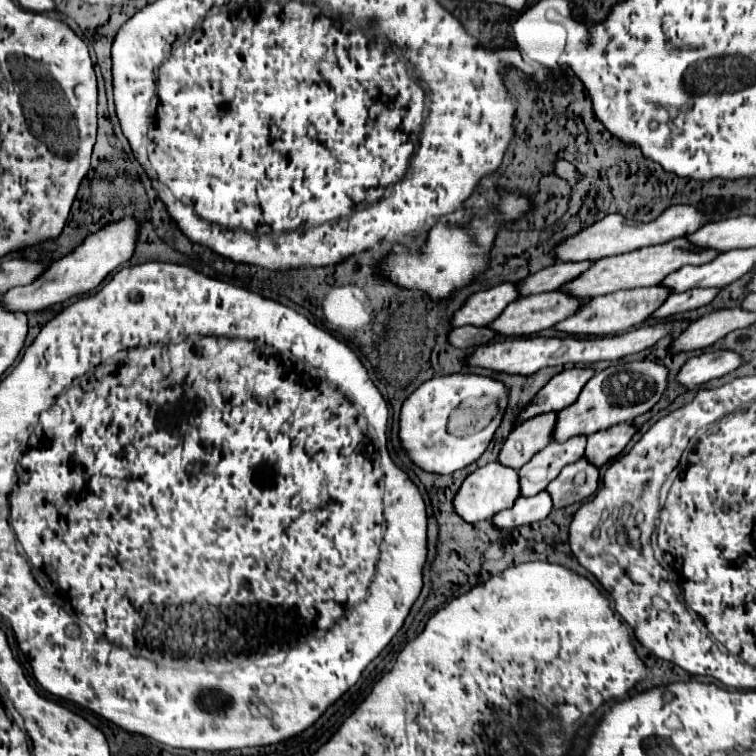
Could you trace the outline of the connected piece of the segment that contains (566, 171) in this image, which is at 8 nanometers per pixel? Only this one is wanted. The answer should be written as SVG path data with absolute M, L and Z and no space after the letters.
M562 159L554 161L554 171L556 171L562 179L566 179L570 185L574 185L576 179L578 179L578 171L576 171L576 167L574 167L572 163L568 163L568 161L562 161Z

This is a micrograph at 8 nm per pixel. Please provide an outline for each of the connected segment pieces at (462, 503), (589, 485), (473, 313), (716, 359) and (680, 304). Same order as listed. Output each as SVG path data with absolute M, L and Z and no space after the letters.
M494 461L494 463L488 463L488 465L480 467L480 469L476 469L474 473L470 473L464 479L458 493L454 495L454 511L466 523L478 523L478 521L484 521L484 519L492 519L494 513L514 505L518 495L520 495L518 473L514 469L510 469L510 467L504 467L498 461Z
M584 457L572 465L566 465L560 475L550 481L546 491L552 497L554 509L562 509L588 499L598 489L598 469Z
M502 283L492 289L482 289L472 293L466 303L452 315L450 325L452 327L462 327L462 325L488 325L492 323L504 307L518 299L518 291L514 283Z
M714 351L714 353L704 353L700 357L692 357L688 359L678 375L676 375L676 381L678 385L682 387L688 387L688 389L694 389L710 379L716 379L716 377L722 377L734 369L738 369L744 361L740 359L740 355L732 353L732 351Z
M690 289L684 293L672 293L672 297L668 297L658 307L658 311L654 311L654 315L650 315L650 319L668 319L678 313L698 309L698 307L710 303L718 291L720 289Z

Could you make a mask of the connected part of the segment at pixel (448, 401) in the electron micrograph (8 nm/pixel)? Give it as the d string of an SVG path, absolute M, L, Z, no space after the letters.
M452 373L444 377L434 377L422 383L412 395L404 399L400 411L398 437L400 437L400 447L406 451L406 455L416 467L436 475L450 475L454 471L468 467L486 451L504 413L496 413L486 429L468 437L454 437L446 431L446 423L454 405L458 405L458 401L464 401L466 397L476 397L478 393L490 393L498 397L498 401L506 401L506 387L500 381L474 373Z

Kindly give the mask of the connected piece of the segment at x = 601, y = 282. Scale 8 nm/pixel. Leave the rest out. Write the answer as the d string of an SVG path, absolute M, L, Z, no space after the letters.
M680 237L674 241L666 241L660 245L652 245L646 249L636 249L634 253L622 253L618 257L604 257L602 261L596 261L586 273L582 273L582 277L576 277L576 281L568 281L566 285L562 285L562 293L570 293L572 297L580 297L580 299L592 299L596 295L608 295L614 293L618 289L636 289L636 287L652 287L658 285L668 273L684 267L684 265L702 265L712 261L714 257L718 257L718 251L700 251L690 247L690 243Z

